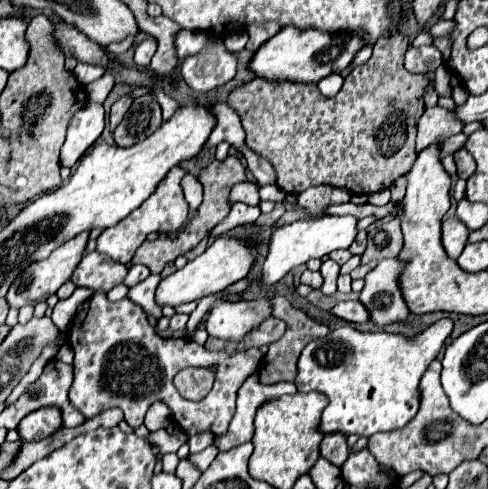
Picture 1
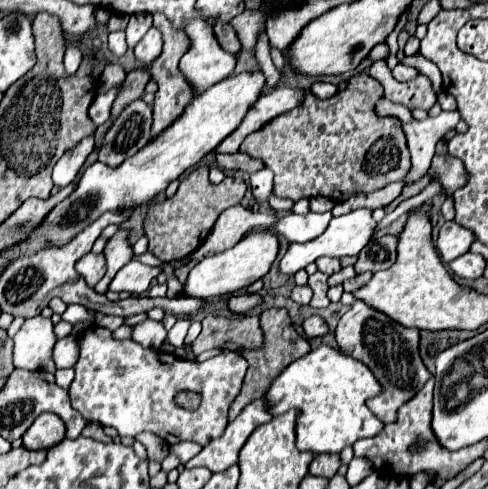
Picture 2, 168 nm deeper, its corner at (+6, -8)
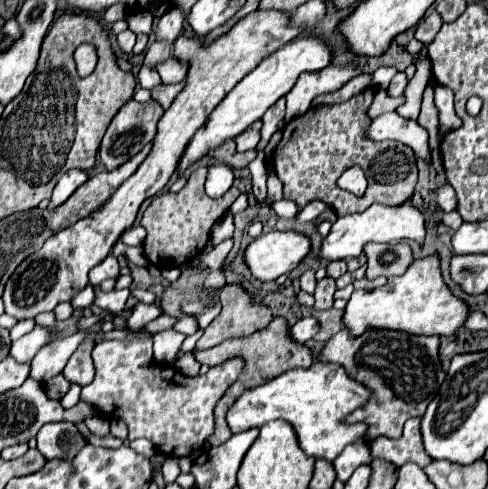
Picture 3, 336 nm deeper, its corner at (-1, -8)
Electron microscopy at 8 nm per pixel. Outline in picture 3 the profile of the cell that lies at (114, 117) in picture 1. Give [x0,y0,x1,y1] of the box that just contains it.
[143,42,171,68]

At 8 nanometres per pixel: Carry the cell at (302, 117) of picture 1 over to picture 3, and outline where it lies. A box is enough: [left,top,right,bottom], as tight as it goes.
[273,86,417,216]

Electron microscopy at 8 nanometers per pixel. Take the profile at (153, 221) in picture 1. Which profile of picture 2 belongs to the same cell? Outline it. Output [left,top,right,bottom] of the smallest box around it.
[96,230,134,294]

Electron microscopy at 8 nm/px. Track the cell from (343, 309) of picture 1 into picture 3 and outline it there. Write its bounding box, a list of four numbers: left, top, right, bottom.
[291,316,319,342]

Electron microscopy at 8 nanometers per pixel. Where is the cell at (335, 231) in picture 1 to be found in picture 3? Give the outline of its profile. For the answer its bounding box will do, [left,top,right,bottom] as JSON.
[319,204,425,260]

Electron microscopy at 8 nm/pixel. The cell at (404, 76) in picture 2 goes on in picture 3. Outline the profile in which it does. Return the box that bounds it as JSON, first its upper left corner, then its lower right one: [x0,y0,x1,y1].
[389,72,407,96]

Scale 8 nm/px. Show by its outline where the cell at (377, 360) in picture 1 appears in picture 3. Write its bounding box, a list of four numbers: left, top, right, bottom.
[227,362,371,462]

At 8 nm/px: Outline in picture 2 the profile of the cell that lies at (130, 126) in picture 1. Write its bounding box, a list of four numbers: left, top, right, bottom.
[98,100,152,166]

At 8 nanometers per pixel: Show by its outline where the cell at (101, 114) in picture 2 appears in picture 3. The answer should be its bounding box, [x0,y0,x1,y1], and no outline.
[137,66,161,88]

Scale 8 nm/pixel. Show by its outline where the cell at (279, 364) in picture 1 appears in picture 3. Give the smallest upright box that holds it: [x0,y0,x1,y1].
[193,316,313,446]

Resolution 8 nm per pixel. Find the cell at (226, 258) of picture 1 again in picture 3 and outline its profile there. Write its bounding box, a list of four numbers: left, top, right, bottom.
[245,232,311,282]

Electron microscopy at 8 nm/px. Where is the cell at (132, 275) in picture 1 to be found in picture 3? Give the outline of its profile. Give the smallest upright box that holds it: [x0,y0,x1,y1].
[93,288,129,314]

